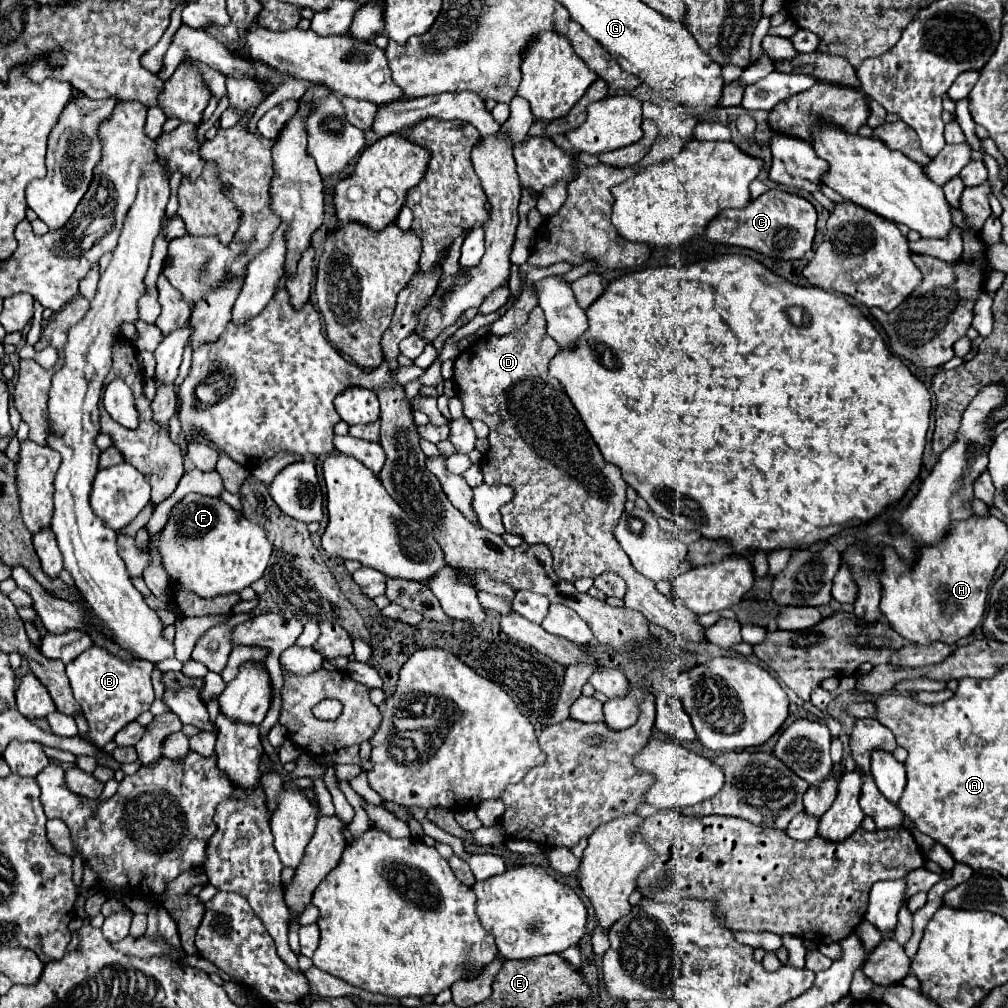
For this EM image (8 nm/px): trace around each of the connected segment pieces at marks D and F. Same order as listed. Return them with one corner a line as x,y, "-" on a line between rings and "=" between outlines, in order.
541,308
529,314
527,324
519,328
519,334
507,336
483,336
471,344
461,356
455,358
453,380
461,392
461,402
465,416
469,420
483,420
489,426
489,450
481,458
481,470
487,484
509,484
515,490
515,500
501,508
505,530
523,538
529,544
549,544
553,550
553,568
563,580
575,582
579,578
597,578
603,572
615,572
627,582
625,606
641,612
649,622
659,624
673,632
675,636
689,638
693,642
705,640
703,628
697,624
697,616
687,608
665,598
651,580
645,580
629,564
621,544
617,542
613,530
625,510
625,490
627,484
621,470
605,462
601,450
593,442
587,428
581,424
577,410
573,408
569,396
565,394
559,380
547,374
549,360
559,352
557,342
547,334
545,316
=
187,494
173,508
167,524
147,540
145,550
135,544
135,536
121,532
117,534
117,548
131,578
143,576
143,570
153,558
151,550
155,548
163,558
163,568
171,586
201,598
215,598
245,590
263,576
271,556
271,544
267,542
261,526
253,526
221,498
203,494

